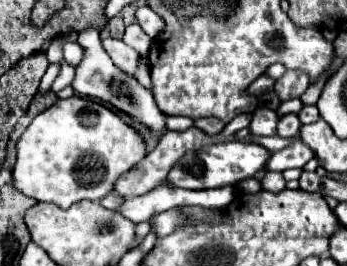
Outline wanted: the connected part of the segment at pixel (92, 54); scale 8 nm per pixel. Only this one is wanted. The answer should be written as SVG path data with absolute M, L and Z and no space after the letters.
M90 27L82 33L78 33L78 45L84 51L82 61L76 67L76 75L72 81L72 89L82 95L82 97L90 97L90 99L102 99L106 101L110 107L114 107L116 111L122 111L126 115L132 115L138 123L142 123L144 127L148 127L156 139L160 139L166 133L166 117L164 113L158 109L154 95L150 89L142 87L132 75L124 73L122 69L118 69L110 55L104 51L102 41L100 41L100 31L98 27Z

